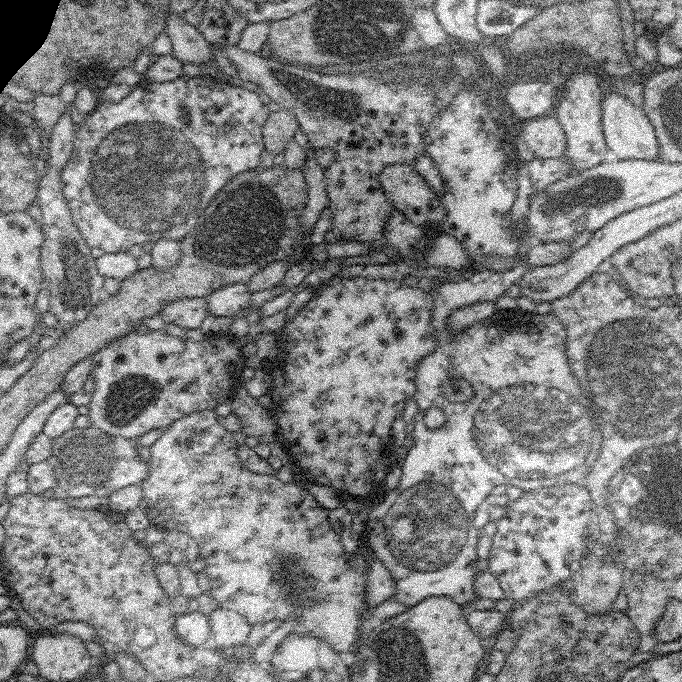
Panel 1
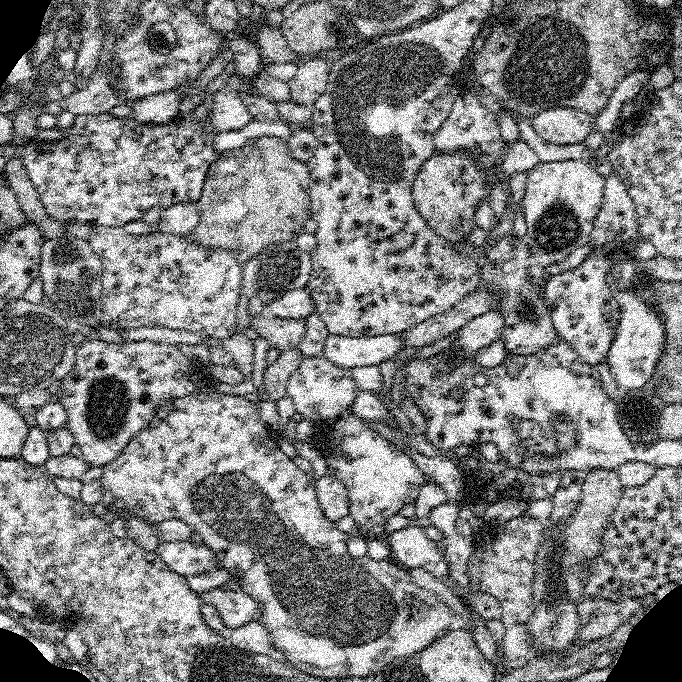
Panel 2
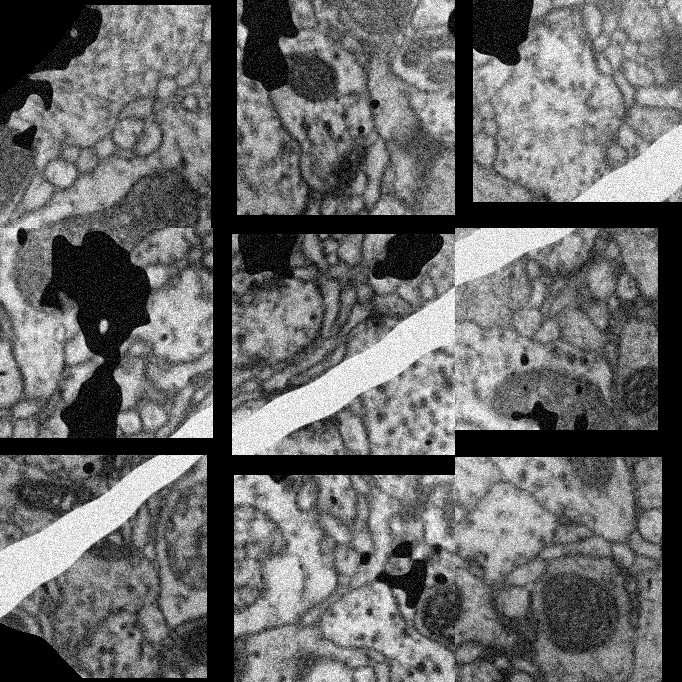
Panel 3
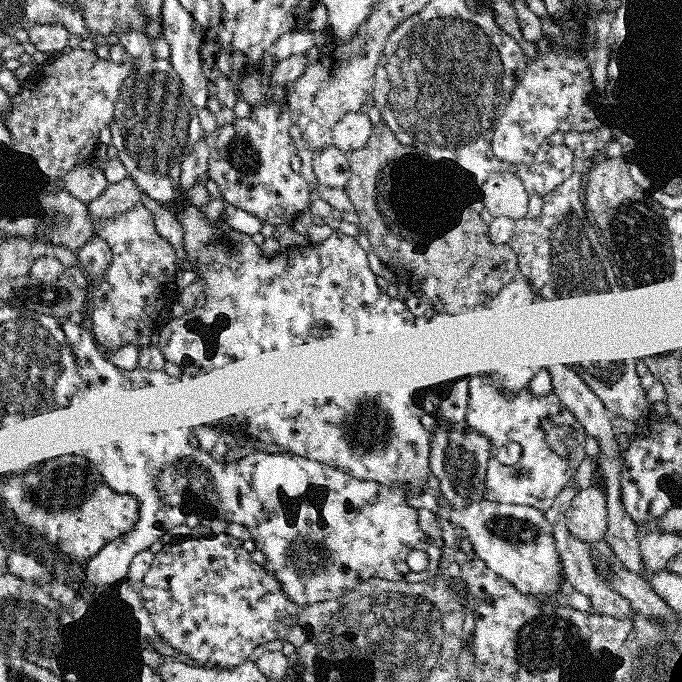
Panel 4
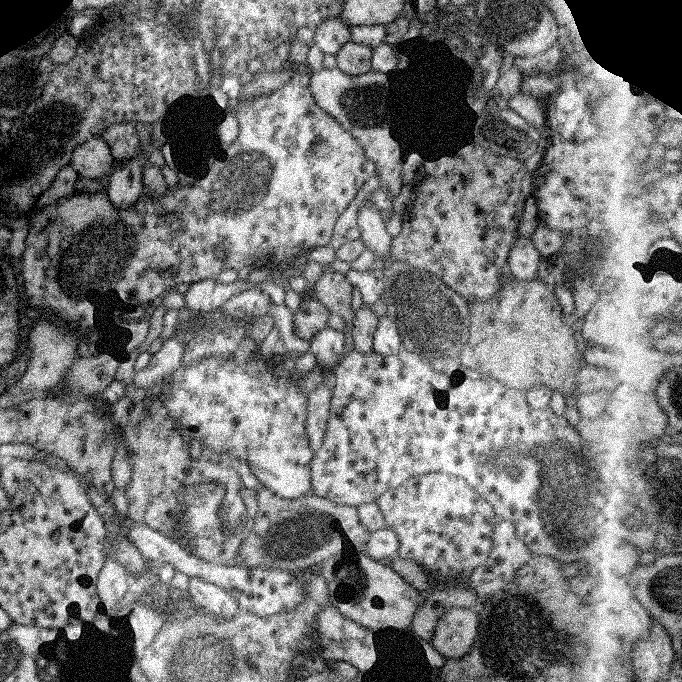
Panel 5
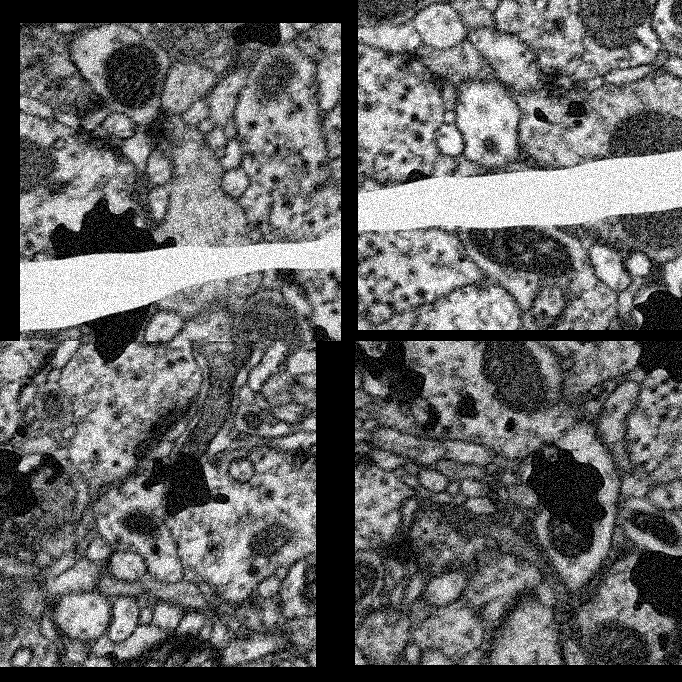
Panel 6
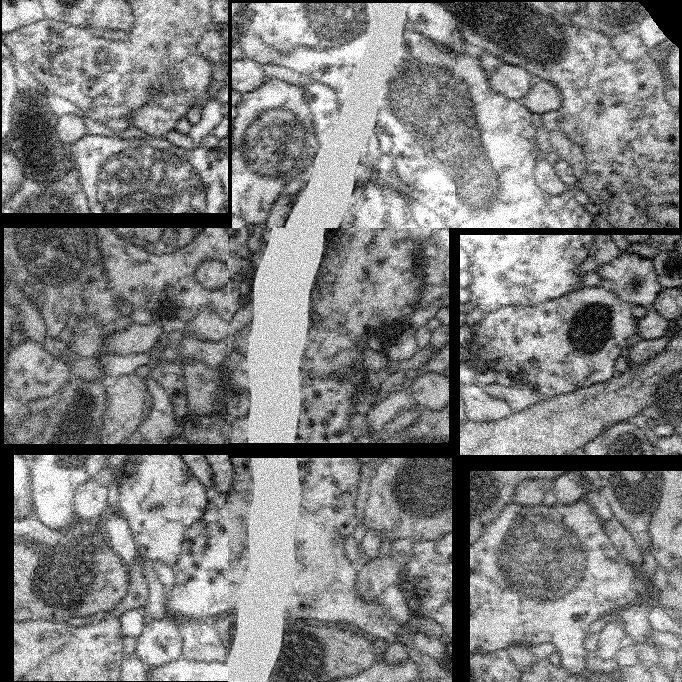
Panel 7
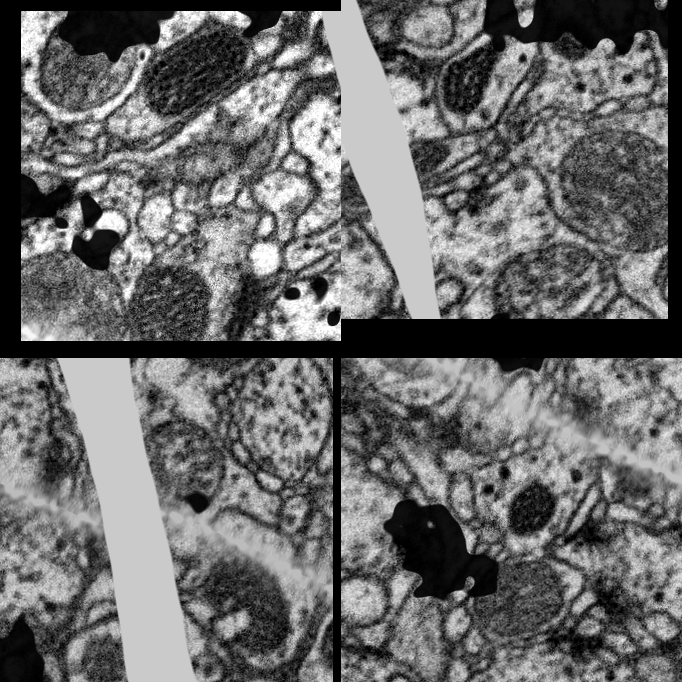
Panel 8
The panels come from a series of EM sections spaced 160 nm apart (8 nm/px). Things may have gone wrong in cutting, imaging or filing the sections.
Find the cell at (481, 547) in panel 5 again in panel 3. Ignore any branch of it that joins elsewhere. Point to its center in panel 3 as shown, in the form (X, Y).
(462, 477)

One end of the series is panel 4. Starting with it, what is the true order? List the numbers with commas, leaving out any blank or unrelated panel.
4, 8, 1, 7, 3, 2, 5, 6

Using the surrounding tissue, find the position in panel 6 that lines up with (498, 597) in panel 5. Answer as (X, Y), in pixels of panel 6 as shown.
(386, 23)

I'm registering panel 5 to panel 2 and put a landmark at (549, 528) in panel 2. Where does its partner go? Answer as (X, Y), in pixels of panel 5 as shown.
(90, 478)

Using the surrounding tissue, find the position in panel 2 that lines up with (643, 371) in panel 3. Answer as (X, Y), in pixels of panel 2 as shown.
(323, 31)

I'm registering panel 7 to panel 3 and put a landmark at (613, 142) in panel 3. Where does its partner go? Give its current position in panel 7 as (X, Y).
(525, 635)

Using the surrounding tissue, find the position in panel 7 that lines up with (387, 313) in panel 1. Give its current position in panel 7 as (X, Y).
(308, 353)

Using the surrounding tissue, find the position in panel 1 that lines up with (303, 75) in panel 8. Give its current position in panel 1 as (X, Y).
(460, 89)

